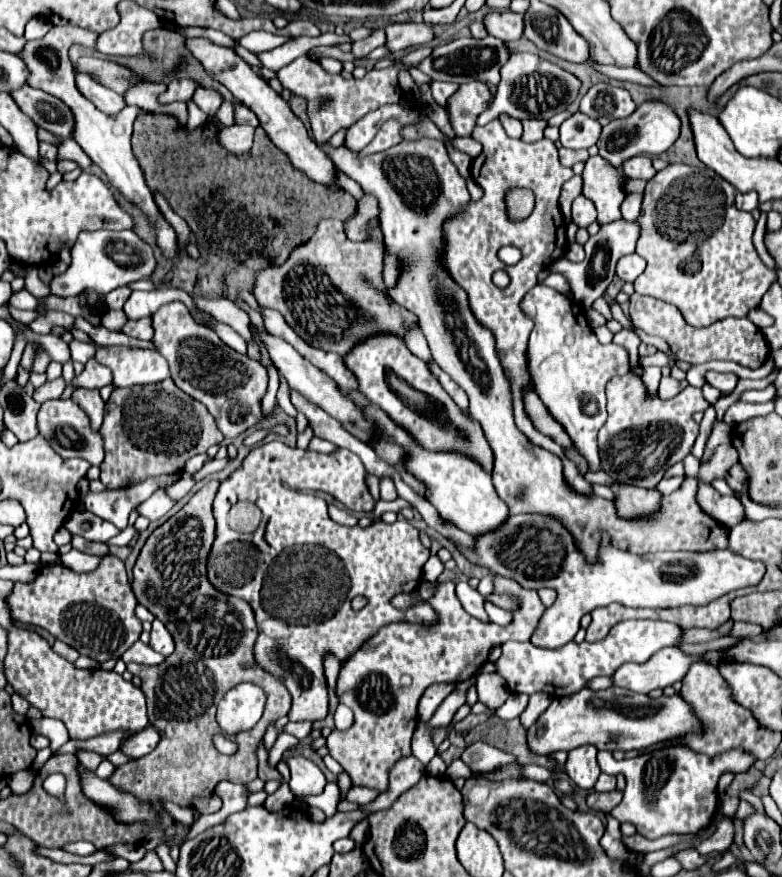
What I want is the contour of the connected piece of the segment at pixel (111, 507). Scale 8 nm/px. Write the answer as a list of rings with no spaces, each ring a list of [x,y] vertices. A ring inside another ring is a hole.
[[[156,476],[134,486],[104,492],[88,492],[88,496],[84,498],[84,506],[86,510],[92,510],[96,516],[124,530],[128,526],[130,512],[146,498],[150,498],[152,492],[156,492],[158,488],[168,488],[170,484],[174,484],[174,480],[174,476]]]

